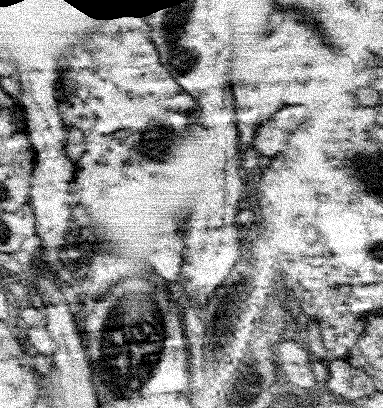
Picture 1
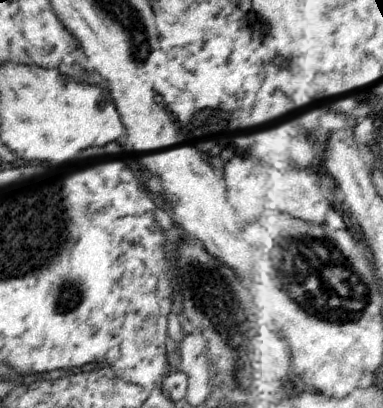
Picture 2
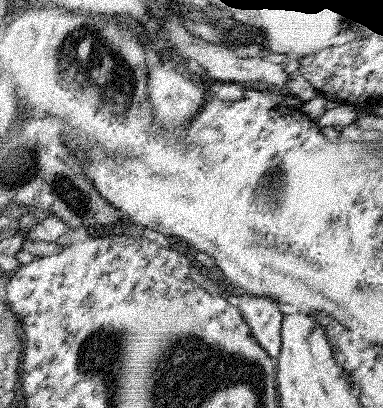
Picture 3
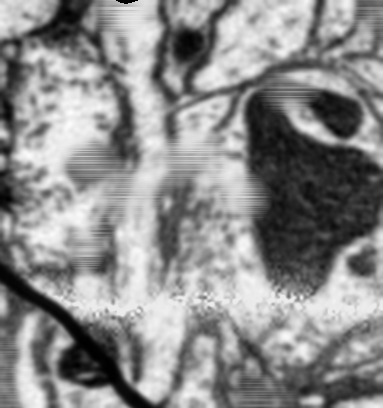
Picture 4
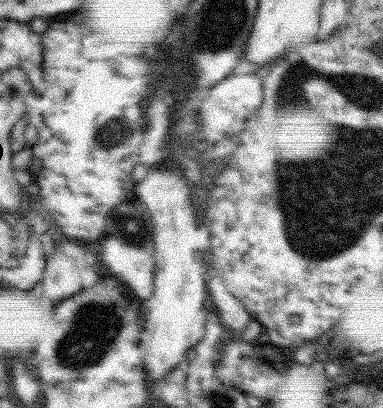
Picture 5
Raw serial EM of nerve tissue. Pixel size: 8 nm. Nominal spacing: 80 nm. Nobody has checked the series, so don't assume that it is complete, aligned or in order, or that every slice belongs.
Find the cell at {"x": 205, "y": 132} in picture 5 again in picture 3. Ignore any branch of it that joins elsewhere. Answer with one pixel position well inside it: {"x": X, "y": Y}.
{"x": 263, "y": 317}

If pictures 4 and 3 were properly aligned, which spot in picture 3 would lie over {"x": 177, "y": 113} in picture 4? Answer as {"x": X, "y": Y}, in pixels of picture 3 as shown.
{"x": 284, "y": 297}

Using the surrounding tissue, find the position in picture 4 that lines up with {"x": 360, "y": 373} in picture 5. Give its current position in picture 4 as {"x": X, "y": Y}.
{"x": 337, "y": 399}

